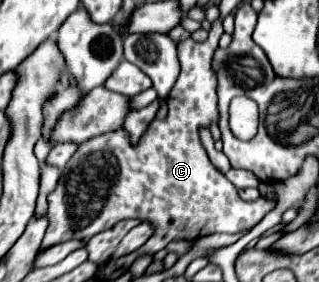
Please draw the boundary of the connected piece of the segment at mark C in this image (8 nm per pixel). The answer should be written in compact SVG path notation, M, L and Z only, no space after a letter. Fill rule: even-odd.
M216 21L212 23L208 41L196 43L194 39L186 39L178 43L182 71L168 95L168 117L164 121L154 119L136 145L128 141L124 129L118 129L114 133L98 135L78 147L64 167L58 187L48 195L50 225L38 253L70 239L88 239L106 231L108 225L116 225L118 219L150 221L156 233L154 241L148 241L148 245L152 245L156 253L162 249L164 205L174 205L168 213L168 227L170 237L176 239L240 233L252 229L274 209L274 201L268 197L258 197L258 201L252 203L242 201L238 189L234 189L234 185L210 163L200 141L200 129L210 127L218 119L218 81L214 77L212 57L222 33L222 21Z

